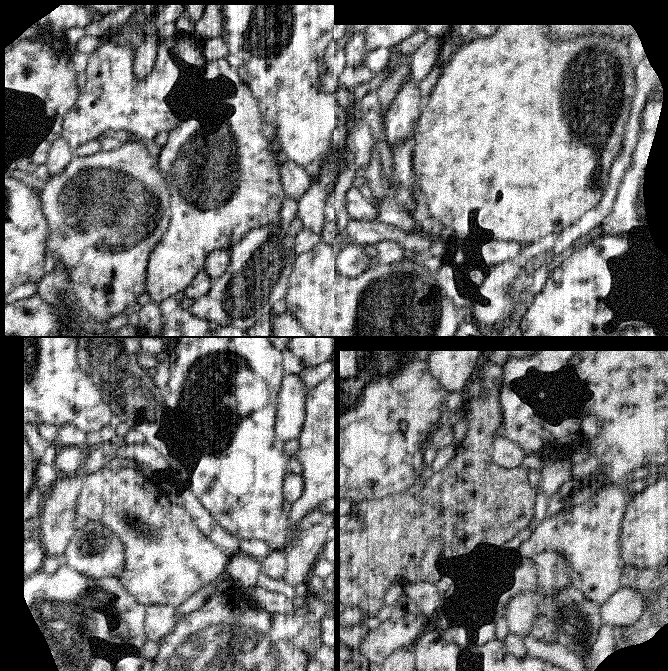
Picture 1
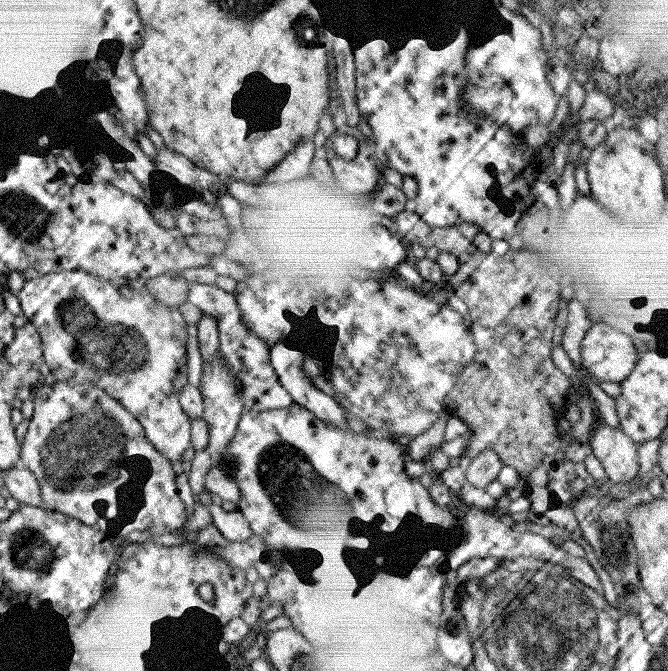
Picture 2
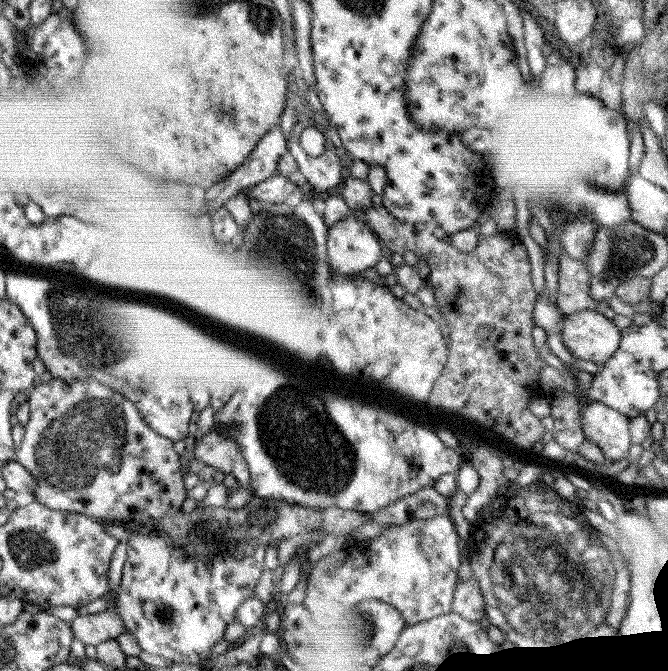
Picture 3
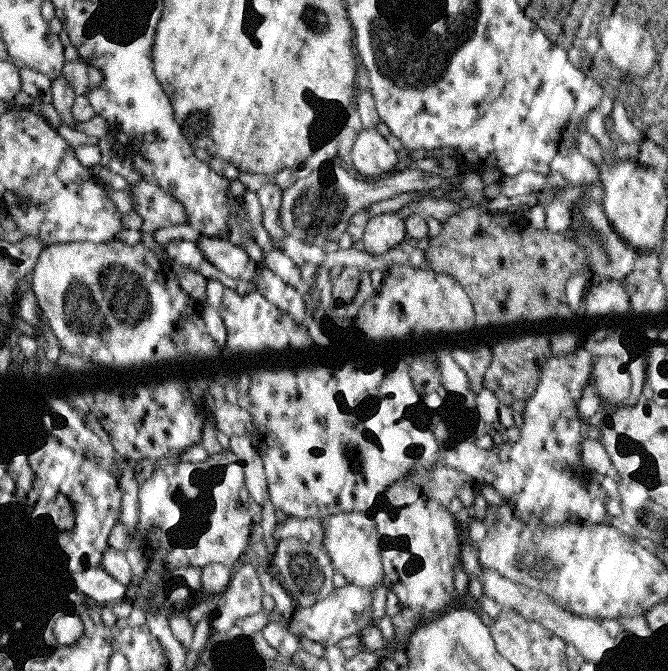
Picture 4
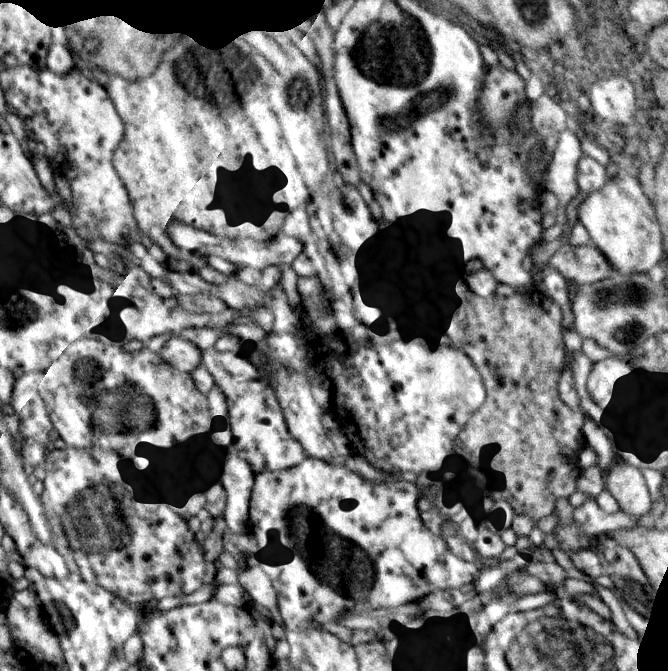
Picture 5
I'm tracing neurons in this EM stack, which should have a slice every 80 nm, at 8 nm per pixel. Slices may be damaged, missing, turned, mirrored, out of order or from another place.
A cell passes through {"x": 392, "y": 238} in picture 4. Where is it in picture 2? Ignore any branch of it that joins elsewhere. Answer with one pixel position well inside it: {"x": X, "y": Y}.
{"x": 378, "y": 249}

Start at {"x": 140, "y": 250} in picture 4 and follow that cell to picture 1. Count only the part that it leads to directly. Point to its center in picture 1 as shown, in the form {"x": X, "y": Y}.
{"x": 220, "y": 173}

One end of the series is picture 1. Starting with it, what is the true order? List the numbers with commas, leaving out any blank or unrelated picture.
1, 3, 2, 5, 4

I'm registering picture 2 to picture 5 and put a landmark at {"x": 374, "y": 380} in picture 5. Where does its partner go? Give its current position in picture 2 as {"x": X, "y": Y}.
{"x": 369, "y": 329}

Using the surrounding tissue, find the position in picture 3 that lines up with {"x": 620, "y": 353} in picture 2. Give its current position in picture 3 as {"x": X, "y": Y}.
{"x": 602, "y": 332}

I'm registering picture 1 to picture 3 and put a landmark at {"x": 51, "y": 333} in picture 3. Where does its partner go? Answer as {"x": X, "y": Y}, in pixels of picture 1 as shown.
{"x": 195, "y": 133}

